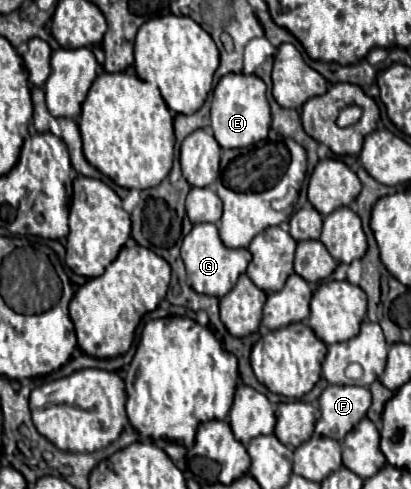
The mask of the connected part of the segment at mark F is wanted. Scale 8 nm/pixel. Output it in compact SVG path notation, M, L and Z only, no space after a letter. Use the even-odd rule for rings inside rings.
M328 386L318 402L322 416L316 422L316 432L340 442L366 416L372 394L364 386Z

